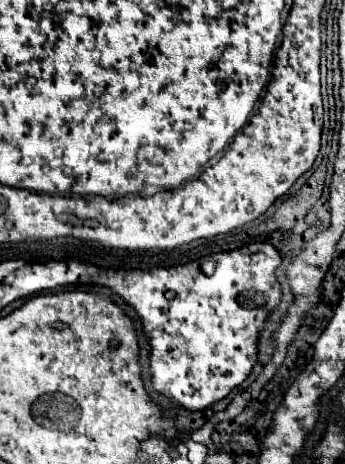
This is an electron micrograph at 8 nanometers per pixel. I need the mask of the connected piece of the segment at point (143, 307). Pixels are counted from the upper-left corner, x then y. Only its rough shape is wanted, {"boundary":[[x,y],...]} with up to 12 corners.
{"boundary":[[280,254],[128,270],[154,390],[188,412],[256,364]]}

